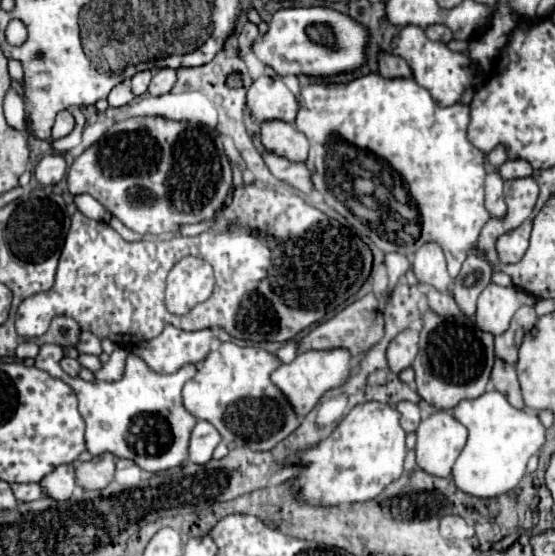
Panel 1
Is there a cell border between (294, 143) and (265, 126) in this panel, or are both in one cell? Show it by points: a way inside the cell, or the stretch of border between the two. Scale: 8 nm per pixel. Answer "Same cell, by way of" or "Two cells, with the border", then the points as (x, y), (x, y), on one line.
Same cell, by way of (279, 137)

